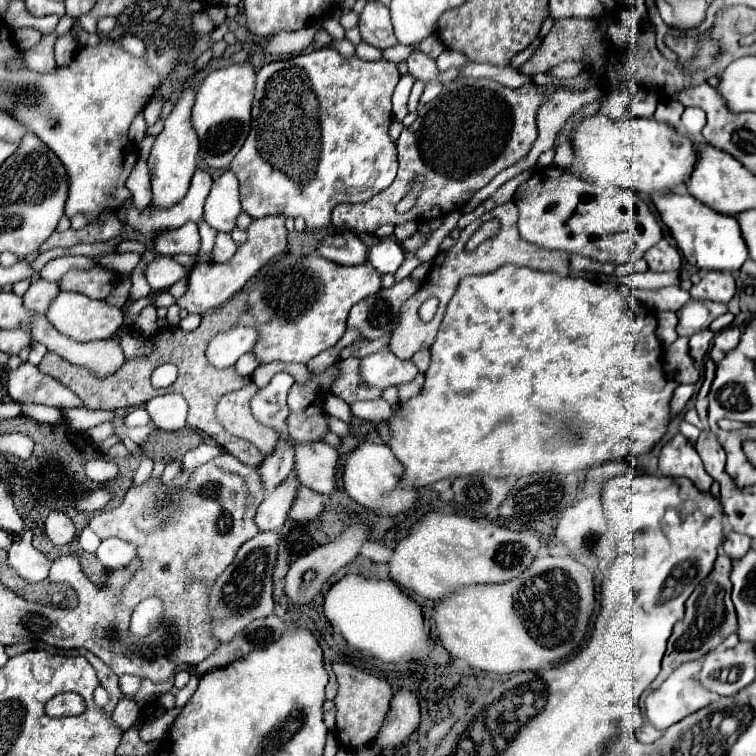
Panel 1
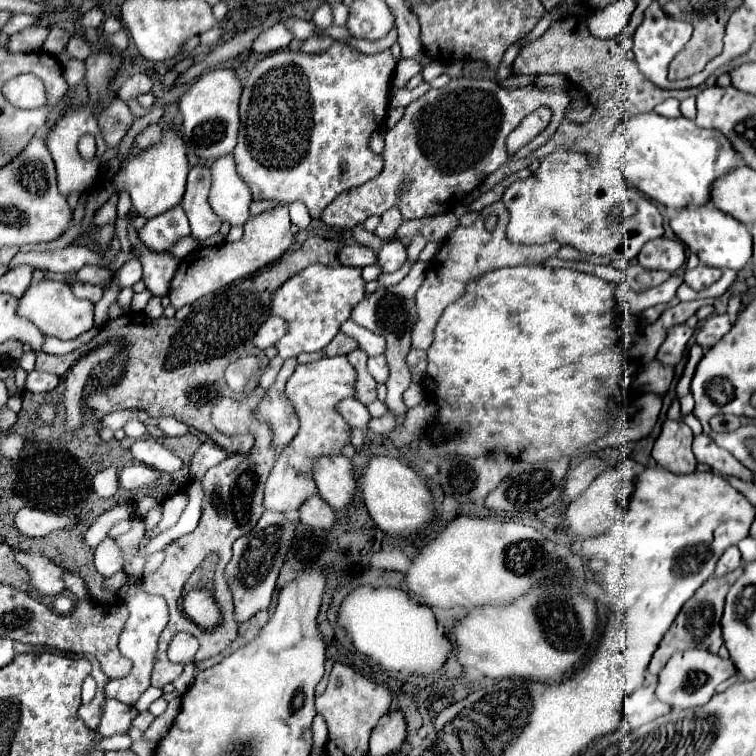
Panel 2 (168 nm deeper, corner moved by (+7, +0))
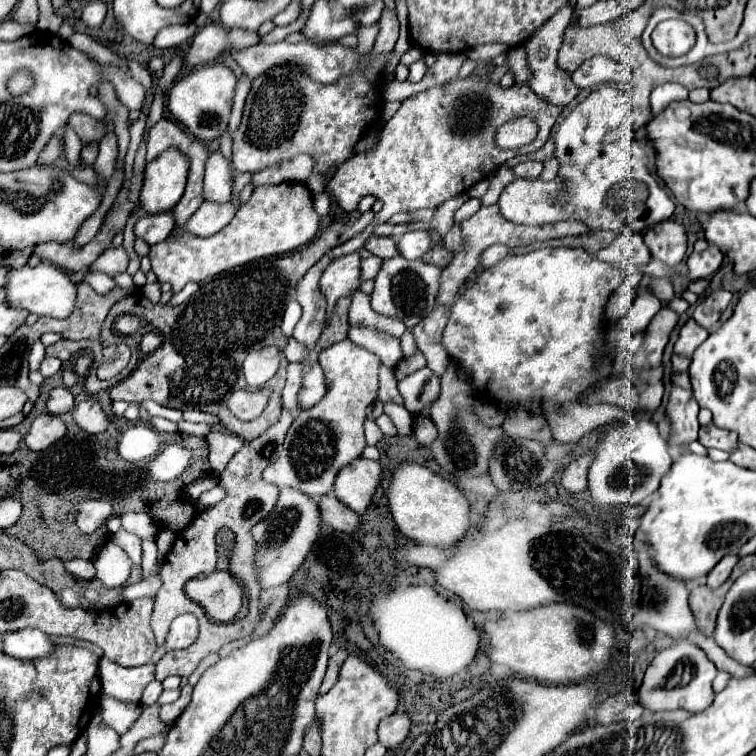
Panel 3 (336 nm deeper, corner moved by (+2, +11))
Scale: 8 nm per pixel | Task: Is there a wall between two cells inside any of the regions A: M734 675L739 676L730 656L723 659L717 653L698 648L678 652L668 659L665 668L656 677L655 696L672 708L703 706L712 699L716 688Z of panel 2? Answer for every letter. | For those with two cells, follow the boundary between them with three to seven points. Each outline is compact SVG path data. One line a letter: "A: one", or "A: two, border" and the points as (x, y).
A: one

